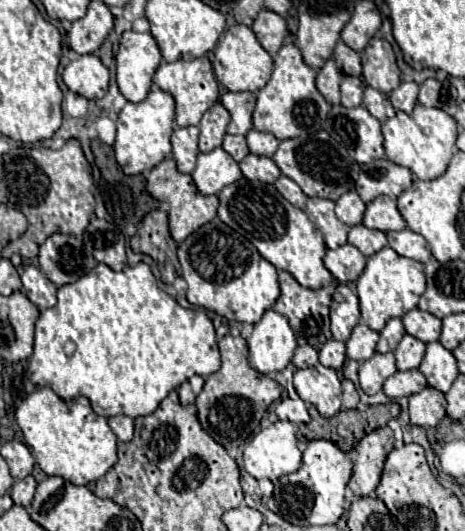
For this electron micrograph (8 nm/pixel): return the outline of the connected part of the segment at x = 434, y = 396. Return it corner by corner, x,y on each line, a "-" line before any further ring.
426,387
420,393
414,393
408,397
408,411
412,425
418,427
434,427
442,421
446,415
446,399
444,393
438,389

